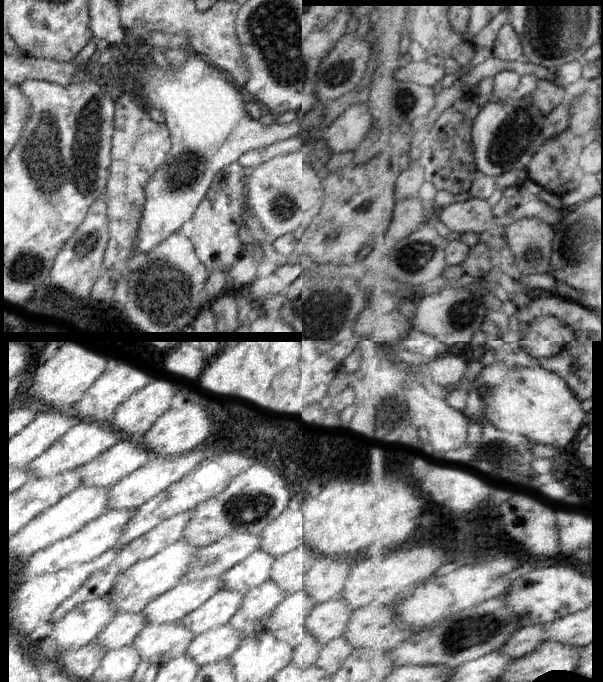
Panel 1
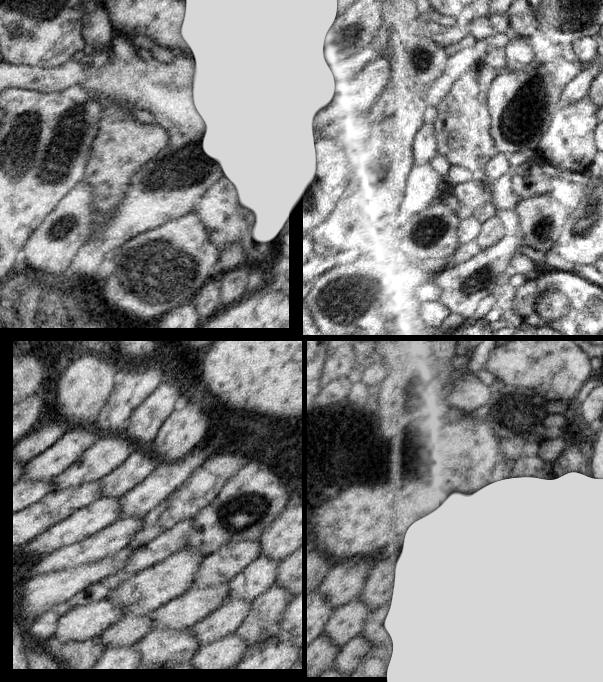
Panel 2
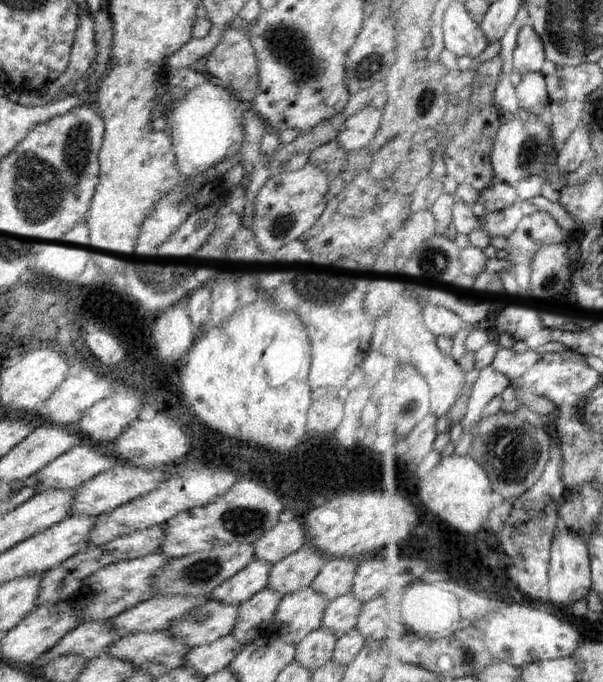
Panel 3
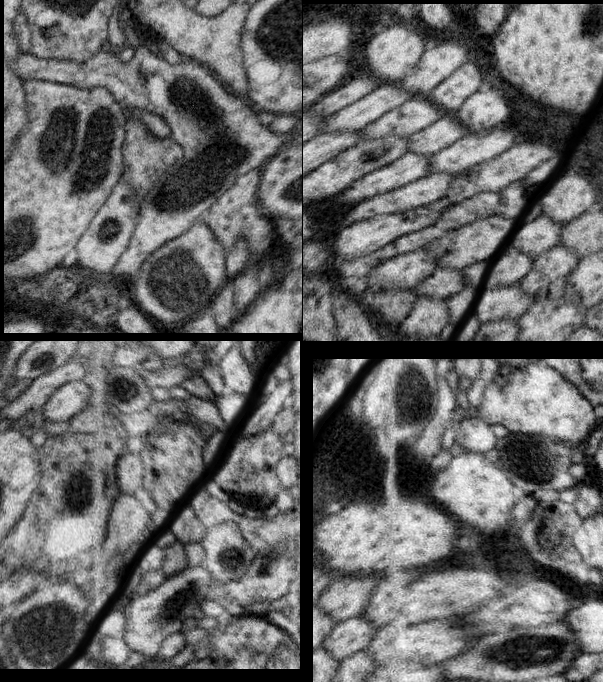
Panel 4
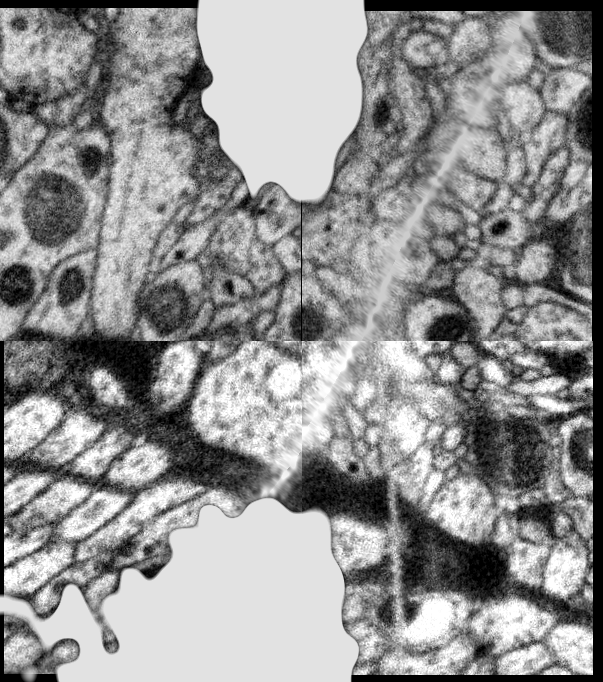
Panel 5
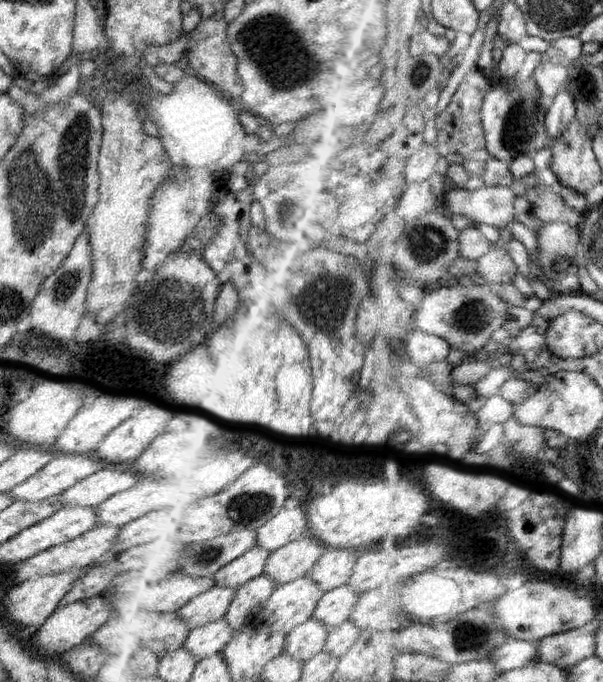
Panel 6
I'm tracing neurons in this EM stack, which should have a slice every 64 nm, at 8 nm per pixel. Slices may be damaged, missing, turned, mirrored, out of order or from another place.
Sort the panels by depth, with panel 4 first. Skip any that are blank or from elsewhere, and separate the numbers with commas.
4, 2, 1, 6, 3, 5

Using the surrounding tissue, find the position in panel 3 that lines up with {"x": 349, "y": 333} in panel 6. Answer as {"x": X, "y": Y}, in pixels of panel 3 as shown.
{"x": 360, "y": 305}

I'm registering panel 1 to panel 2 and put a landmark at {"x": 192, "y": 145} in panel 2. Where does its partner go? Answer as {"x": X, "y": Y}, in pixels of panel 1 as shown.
{"x": 192, "y": 150}

